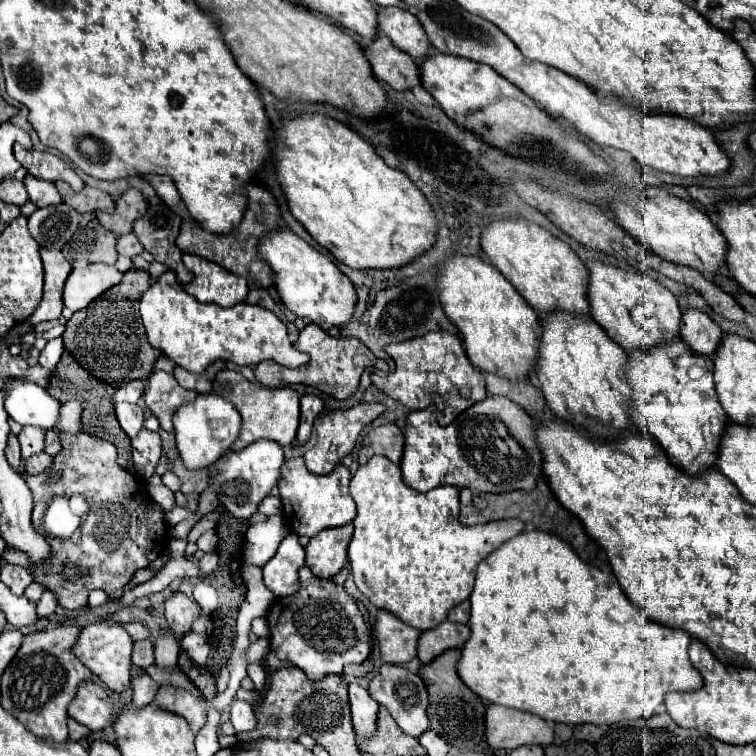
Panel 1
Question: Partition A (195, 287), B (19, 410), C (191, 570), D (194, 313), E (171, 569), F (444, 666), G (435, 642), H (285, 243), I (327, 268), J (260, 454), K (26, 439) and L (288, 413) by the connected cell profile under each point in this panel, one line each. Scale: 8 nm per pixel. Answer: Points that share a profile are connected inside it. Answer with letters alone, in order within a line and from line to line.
A
B
C E
D
F
G
H I
J
K
L

